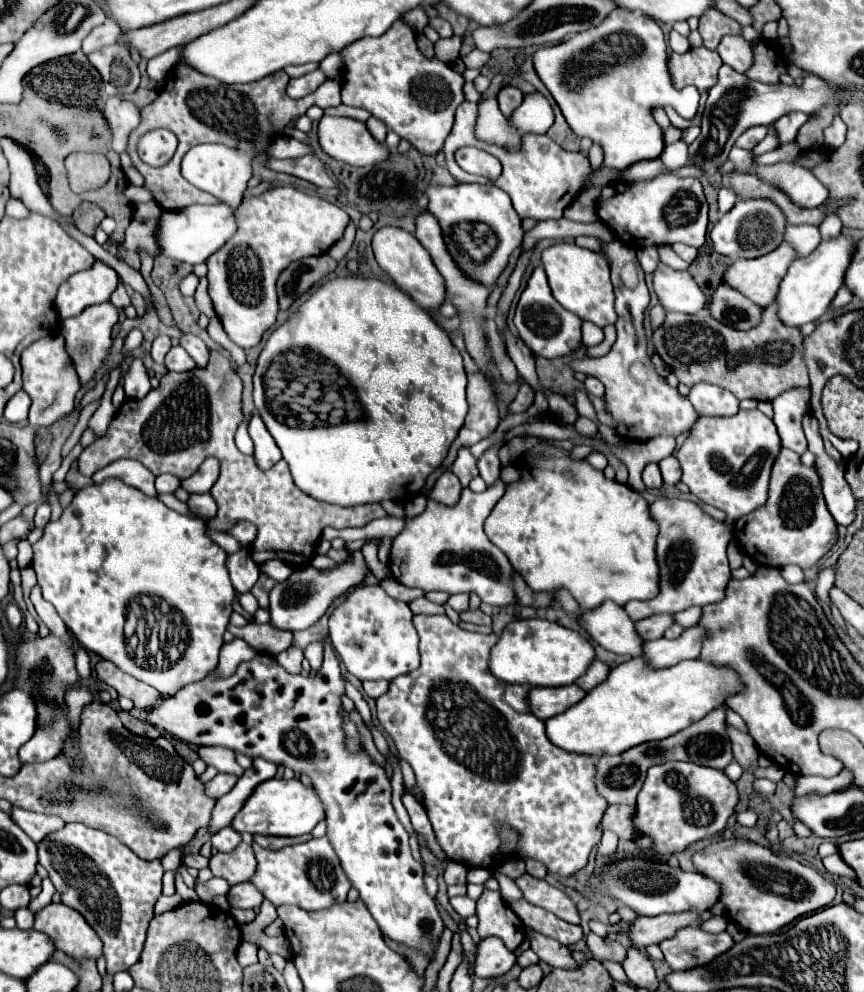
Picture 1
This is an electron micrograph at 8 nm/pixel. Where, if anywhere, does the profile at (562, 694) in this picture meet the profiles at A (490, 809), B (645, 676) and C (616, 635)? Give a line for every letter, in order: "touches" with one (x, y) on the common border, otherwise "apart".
A: touches (530, 710)
B: touches (567, 708)
C: apart

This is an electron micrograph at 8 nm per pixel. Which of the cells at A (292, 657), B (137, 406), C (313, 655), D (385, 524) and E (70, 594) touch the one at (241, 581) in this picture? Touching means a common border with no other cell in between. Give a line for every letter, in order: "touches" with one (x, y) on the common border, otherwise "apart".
A: apart
B: touches (252, 558)
C: apart
D: apart
E: touches (228, 574)

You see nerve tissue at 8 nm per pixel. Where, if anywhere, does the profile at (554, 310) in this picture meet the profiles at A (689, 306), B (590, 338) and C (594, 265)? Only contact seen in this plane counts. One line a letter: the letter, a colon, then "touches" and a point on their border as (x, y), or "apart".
A: apart
B: touches (581, 332)
C: touches (555, 298)

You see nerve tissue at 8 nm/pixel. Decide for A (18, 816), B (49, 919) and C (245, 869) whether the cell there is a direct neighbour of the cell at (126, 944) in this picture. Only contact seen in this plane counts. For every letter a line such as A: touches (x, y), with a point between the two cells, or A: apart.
A: touches (50, 832)
B: touches (86, 922)
C: apart

